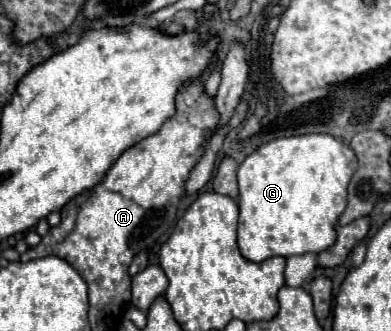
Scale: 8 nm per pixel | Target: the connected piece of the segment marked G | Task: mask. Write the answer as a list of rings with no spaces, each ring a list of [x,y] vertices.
[[[296,135],[274,139],[244,159],[238,167],[238,247],[244,259],[260,263],[270,257],[320,253],[334,245],[336,225],[346,209],[346,189],[358,163],[354,151],[330,135]]]

